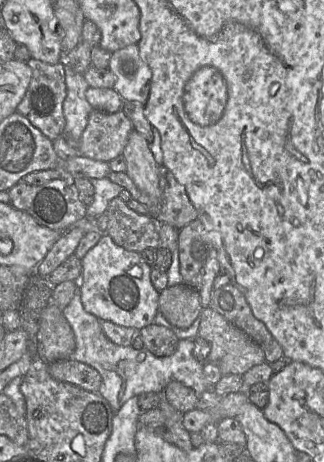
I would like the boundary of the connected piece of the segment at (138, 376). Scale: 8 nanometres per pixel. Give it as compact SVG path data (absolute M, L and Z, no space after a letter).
M79 281L78 290L71 302L62 310L64 318L70 325L75 337L75 350L70 358L85 363L94 368L101 376L99 394L104 397L113 410L113 415L130 398L147 392L161 393L171 381L178 381L194 390L196 394L213 389L206 380L203 367L193 356L194 342L192 339L179 340L177 349L170 356L157 357L142 348L134 349L132 346L120 346L111 342L104 335L101 328L101 320L86 312L83 308Z

